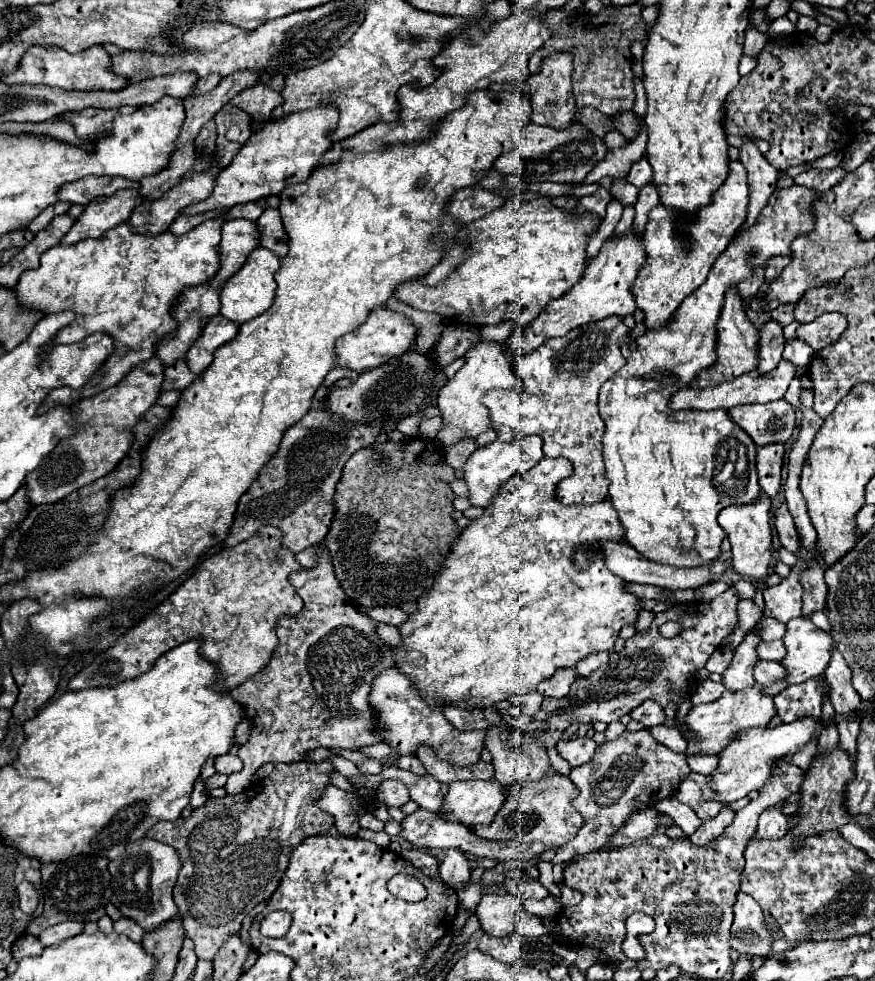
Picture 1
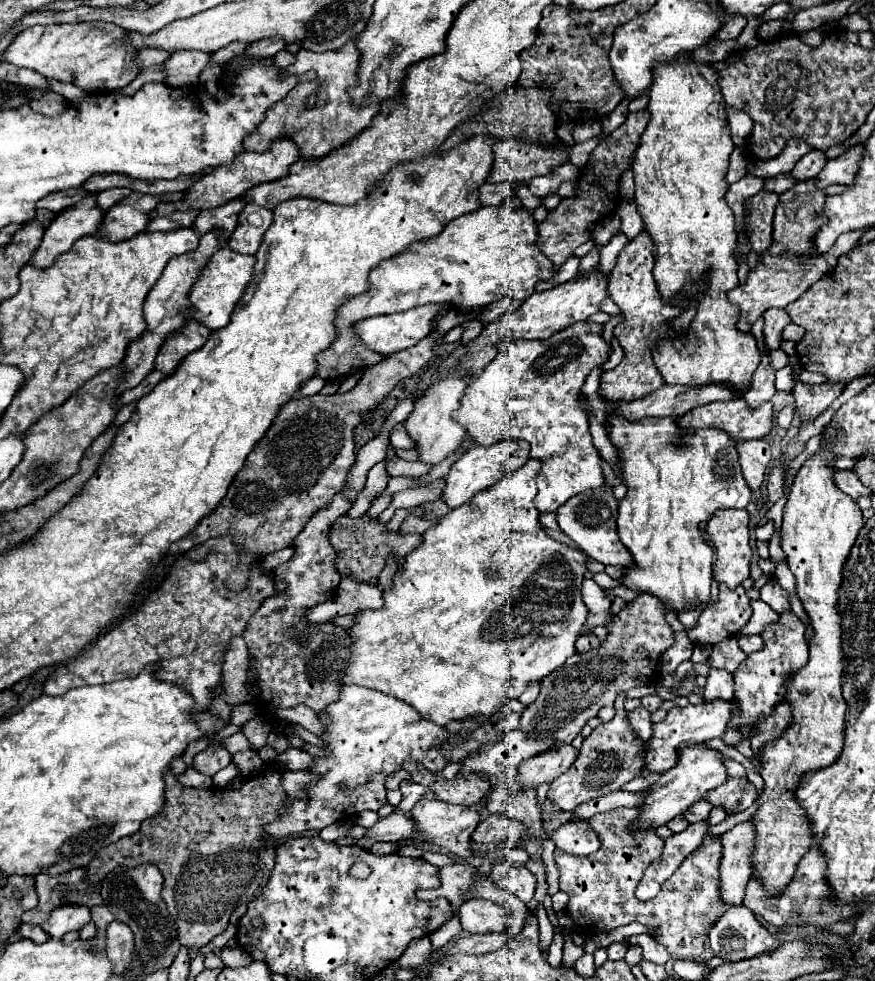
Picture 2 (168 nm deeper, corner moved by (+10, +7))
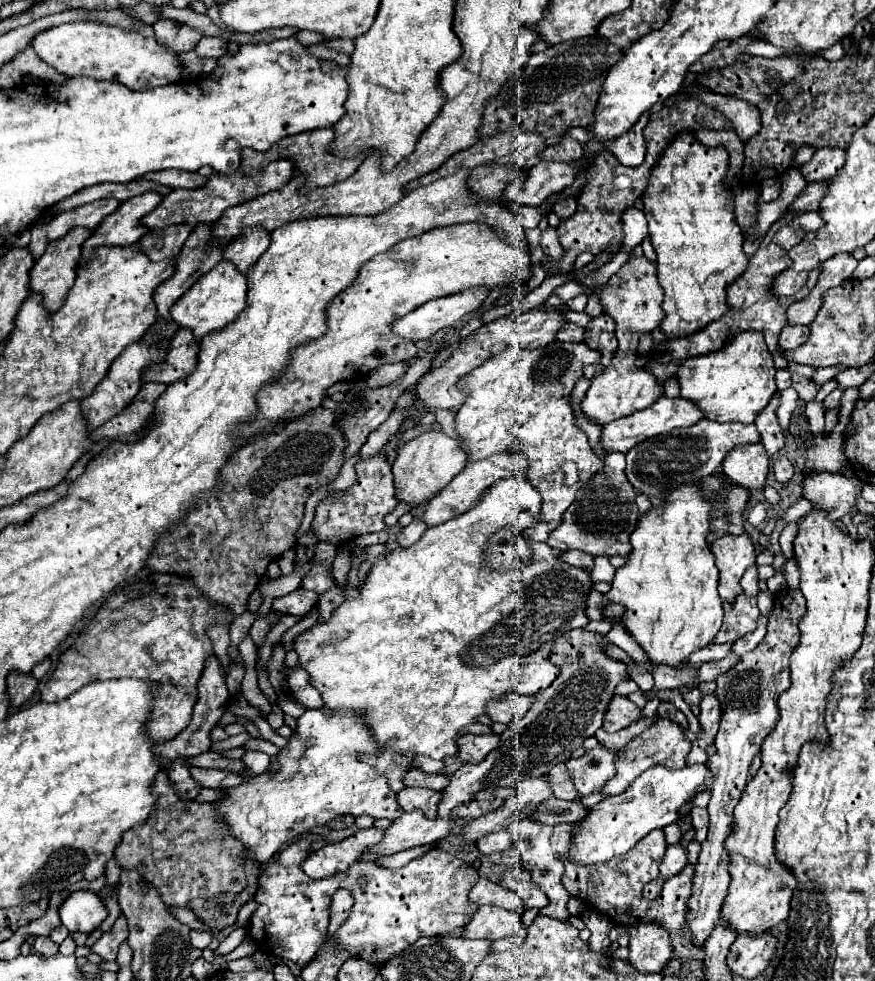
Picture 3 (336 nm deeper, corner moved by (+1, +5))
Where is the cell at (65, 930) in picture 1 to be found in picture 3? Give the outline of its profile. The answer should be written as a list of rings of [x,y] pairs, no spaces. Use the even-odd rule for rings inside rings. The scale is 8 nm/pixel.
[[[73,892],[59,908],[59,918],[69,932],[91,934],[107,918],[107,908],[93,892]]]

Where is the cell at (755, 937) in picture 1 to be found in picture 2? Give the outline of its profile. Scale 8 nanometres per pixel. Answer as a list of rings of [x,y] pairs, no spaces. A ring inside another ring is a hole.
[[[744,904],[728,908],[710,930],[710,948],[726,962],[738,962],[778,948],[774,936]]]

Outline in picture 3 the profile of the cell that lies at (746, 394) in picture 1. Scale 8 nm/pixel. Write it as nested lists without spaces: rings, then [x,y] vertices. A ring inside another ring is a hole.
[[[661,396],[659,402],[655,402],[655,406],[649,406],[647,410],[639,410],[627,418],[619,418],[617,422],[611,422],[607,426],[603,426],[601,430],[601,448],[605,452],[627,452],[633,446],[637,446],[639,442],[645,442],[647,438],[653,438],[657,434],[665,434],[671,432],[673,428],[689,428],[693,424],[697,424],[701,420],[701,412],[697,406],[693,406],[691,402],[687,402],[685,398],[667,398]]]

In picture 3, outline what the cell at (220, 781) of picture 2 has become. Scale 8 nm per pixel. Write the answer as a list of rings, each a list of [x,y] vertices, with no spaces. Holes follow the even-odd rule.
[[[249,750],[241,756],[241,760],[245,762],[247,768],[251,768],[251,776],[257,776],[261,772],[265,772],[269,768],[271,758],[265,752],[257,752],[257,750]]]

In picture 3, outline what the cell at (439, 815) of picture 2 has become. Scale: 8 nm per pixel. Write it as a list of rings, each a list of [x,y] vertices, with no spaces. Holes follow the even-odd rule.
[[[415,810],[415,812],[405,812],[401,818],[397,818],[383,834],[383,842],[379,842],[379,846],[371,846],[371,850],[365,850],[365,852],[373,852],[373,854],[395,854],[399,850],[407,850],[407,848],[415,848],[415,846],[425,846],[425,844],[433,844],[433,842],[439,842],[439,840],[445,840],[451,830],[455,826],[455,820],[441,820],[441,818],[435,818],[435,820],[427,820],[423,816],[423,812]]]

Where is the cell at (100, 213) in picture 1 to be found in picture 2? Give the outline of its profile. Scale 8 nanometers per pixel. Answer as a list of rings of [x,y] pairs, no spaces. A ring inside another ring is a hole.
[[[96,194],[82,198],[76,206],[60,212],[46,228],[42,244],[30,262],[38,268],[52,266],[56,256],[70,252],[78,238],[96,234],[104,214],[106,212],[102,212],[102,208],[96,204]]]

